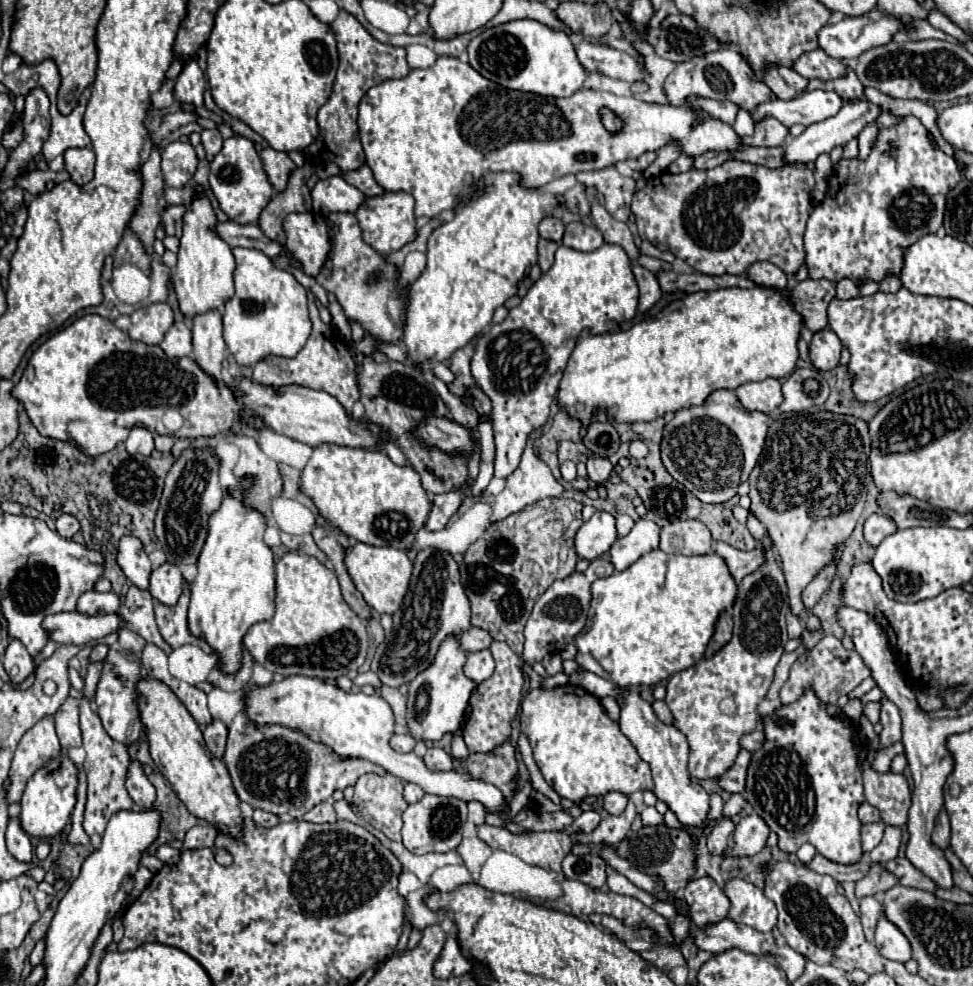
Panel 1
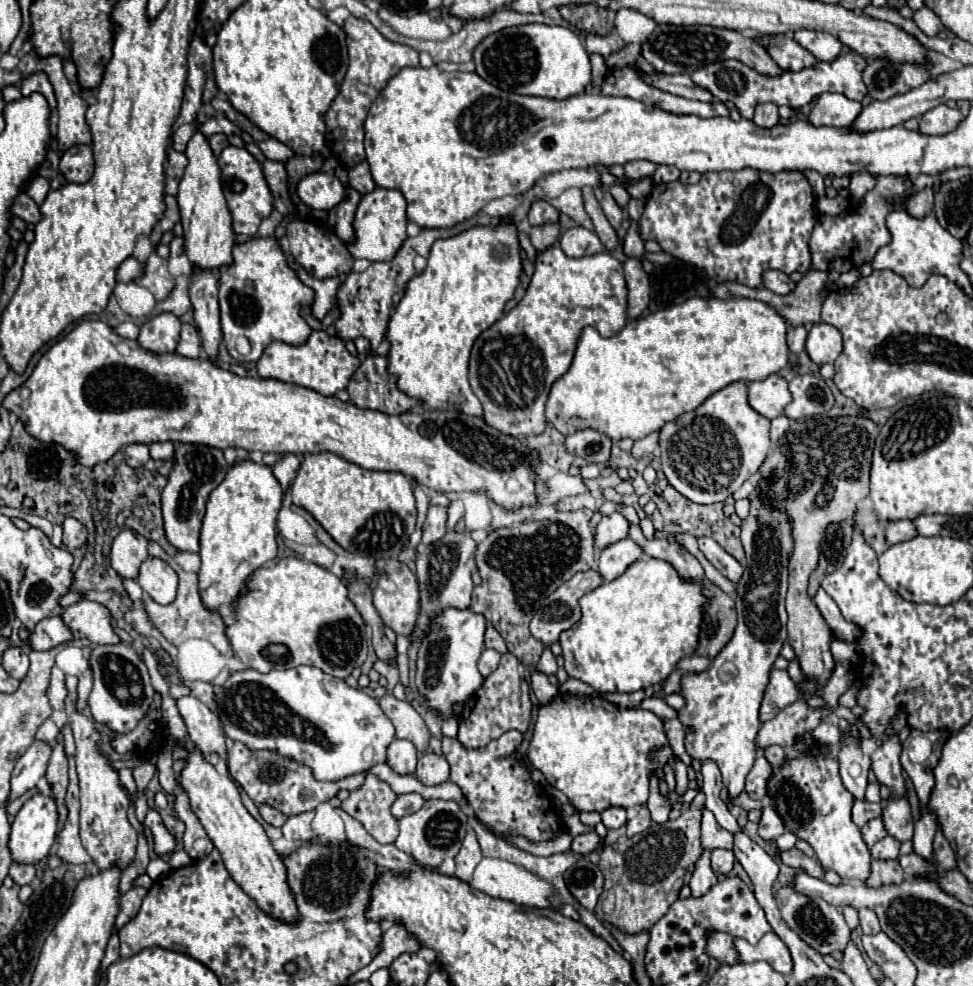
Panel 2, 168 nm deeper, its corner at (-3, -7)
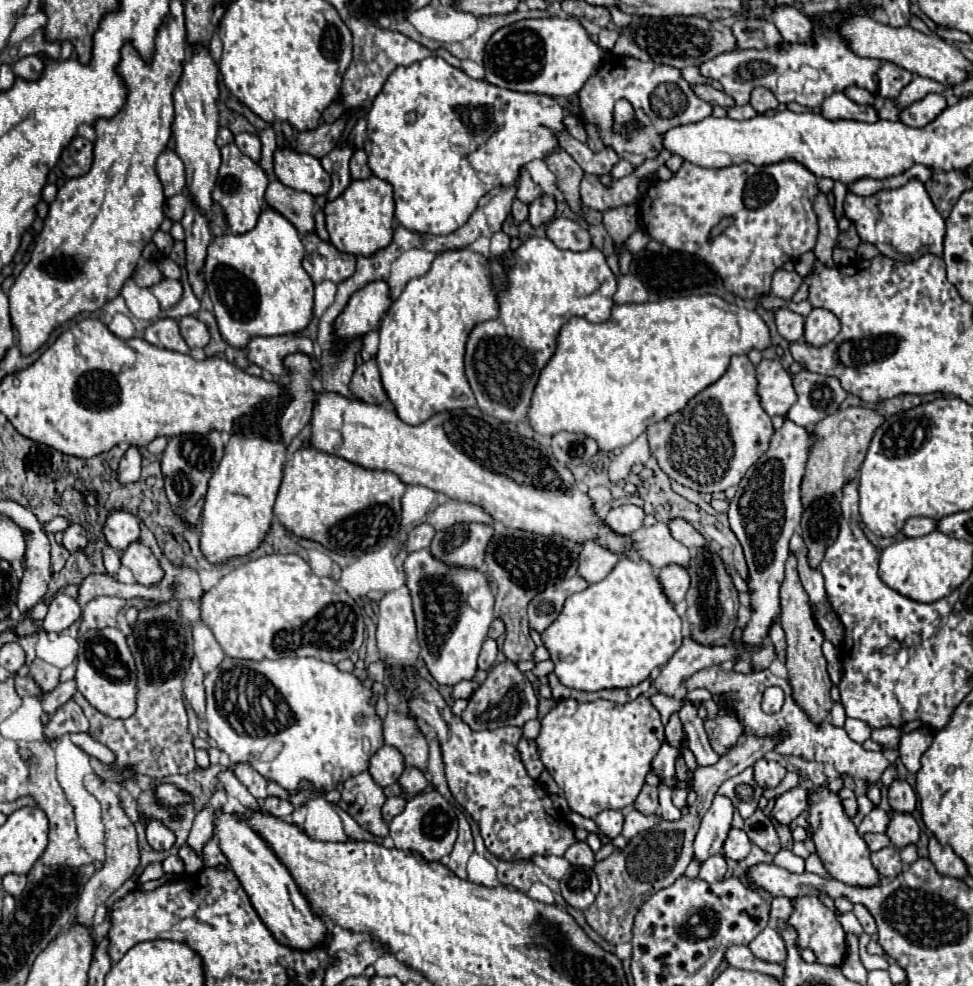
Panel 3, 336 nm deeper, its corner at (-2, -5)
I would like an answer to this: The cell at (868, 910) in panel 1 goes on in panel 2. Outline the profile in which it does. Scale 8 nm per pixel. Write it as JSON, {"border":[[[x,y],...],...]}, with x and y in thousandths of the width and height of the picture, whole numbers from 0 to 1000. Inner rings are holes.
{"border":[[[883,922],[883,938],[889,948],[897,948],[897,946],[905,944],[901,928],[895,922]]]}

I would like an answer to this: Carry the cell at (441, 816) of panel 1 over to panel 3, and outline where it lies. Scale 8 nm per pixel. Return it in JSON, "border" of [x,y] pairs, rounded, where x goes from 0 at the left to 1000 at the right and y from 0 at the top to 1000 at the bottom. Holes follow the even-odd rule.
{"border":[[[450,802],[423,808],[417,814],[417,820],[411,827],[407,827],[401,835],[401,849],[407,861],[428,863],[438,873],[452,873],[454,869],[462,867],[469,855],[469,847],[471,847],[471,831],[469,831],[467,818]]]}

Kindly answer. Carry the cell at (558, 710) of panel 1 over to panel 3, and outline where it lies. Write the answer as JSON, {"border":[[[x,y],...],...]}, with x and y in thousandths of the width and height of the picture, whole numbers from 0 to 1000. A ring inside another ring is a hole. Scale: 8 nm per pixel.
{"border":[[[664,705],[641,715],[623,709],[608,713],[576,709],[555,733],[557,737],[551,747],[555,772],[582,804],[586,820],[600,829],[613,829],[621,820],[652,816],[668,774],[682,754],[678,723]]]}

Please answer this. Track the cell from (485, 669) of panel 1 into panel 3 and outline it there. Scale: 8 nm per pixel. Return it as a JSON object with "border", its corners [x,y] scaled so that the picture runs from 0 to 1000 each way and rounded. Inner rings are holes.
{"border":[[[499,648],[497,654],[495,654],[495,660],[493,660],[493,666],[491,666],[491,678],[502,681],[502,678],[508,674],[510,664],[512,664],[510,650],[508,650],[508,648]]]}

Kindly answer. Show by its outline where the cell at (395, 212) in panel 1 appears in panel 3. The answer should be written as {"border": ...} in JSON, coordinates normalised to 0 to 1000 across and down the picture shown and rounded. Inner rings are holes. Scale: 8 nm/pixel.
{"border":[[[384,177],[374,184],[362,184],[360,190],[345,204],[337,204],[333,208],[335,230],[339,236],[341,248],[351,257],[374,259],[374,261],[386,259],[391,253],[403,246],[405,212],[407,212],[407,206],[405,206],[401,186]]]}

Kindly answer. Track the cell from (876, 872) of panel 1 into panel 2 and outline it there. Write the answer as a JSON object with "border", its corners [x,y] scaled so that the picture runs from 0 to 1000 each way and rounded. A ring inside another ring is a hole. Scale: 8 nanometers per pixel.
{"border":[[[895,873],[895,887],[891,891],[893,900],[905,900],[905,898],[924,898],[928,896],[930,887],[924,877],[924,873]]]}

